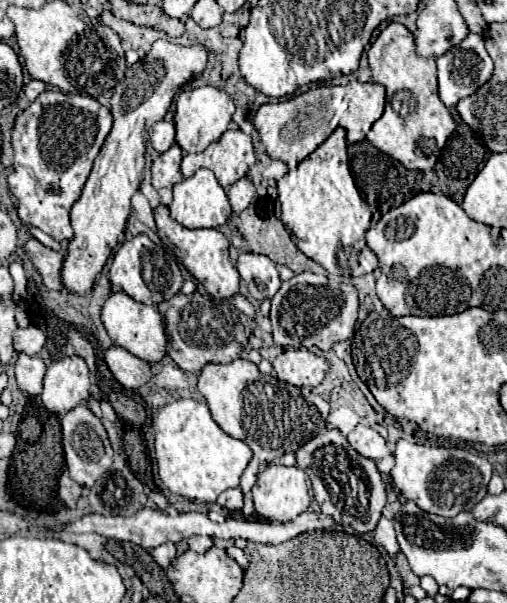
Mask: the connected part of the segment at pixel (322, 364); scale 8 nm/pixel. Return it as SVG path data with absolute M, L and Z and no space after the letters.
M306 347L286 349L272 361L272 367L278 379L296 387L316 387L330 371L328 359L308 351Z

